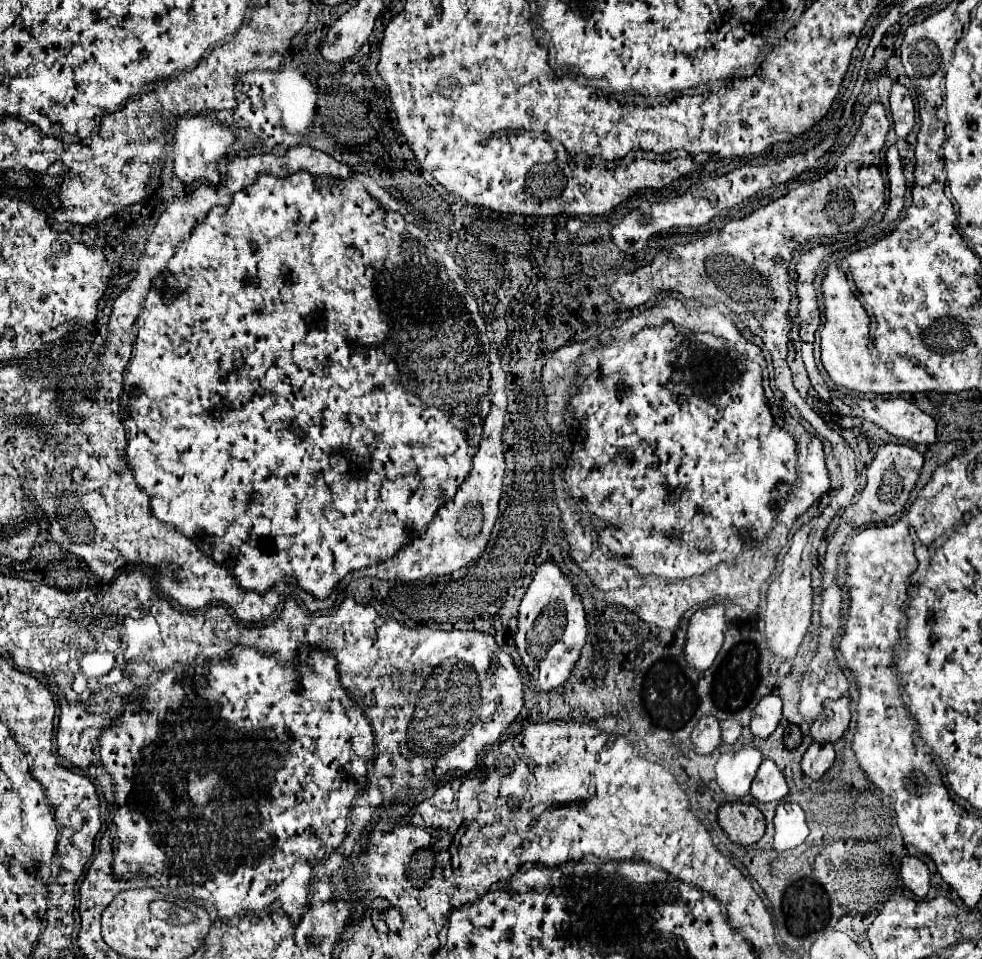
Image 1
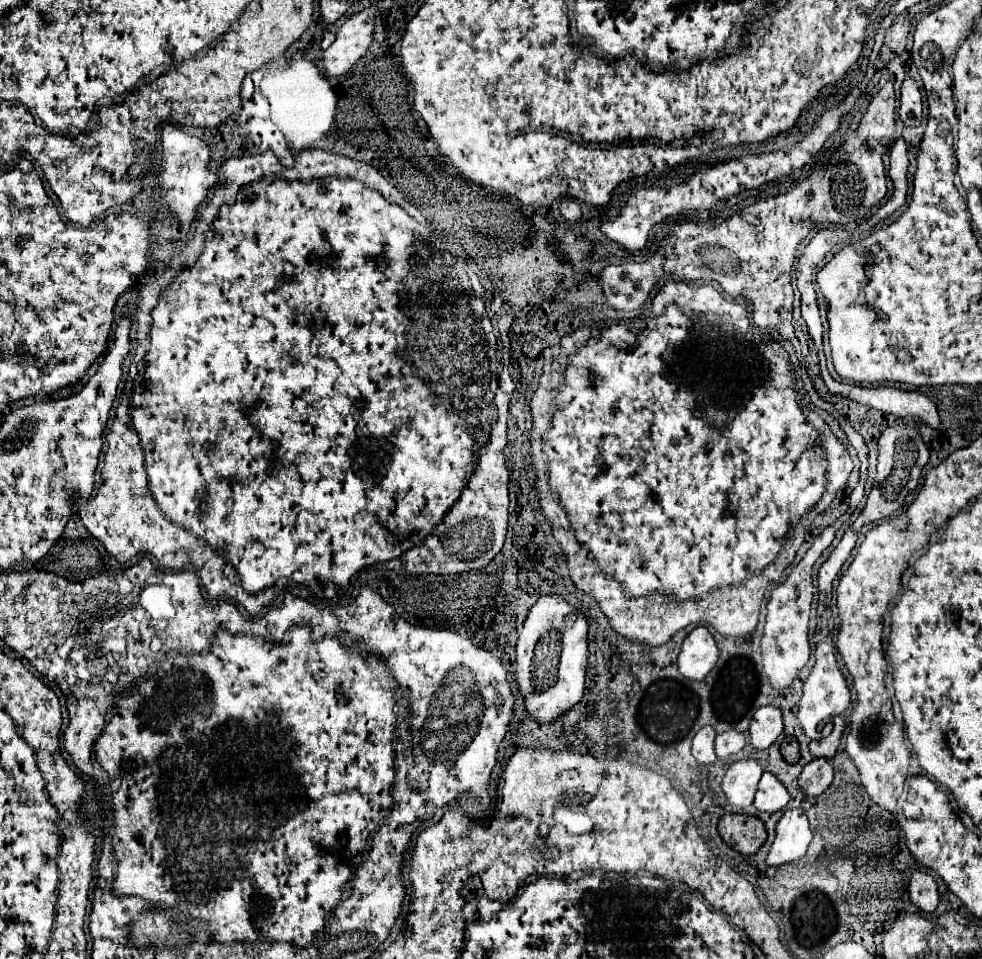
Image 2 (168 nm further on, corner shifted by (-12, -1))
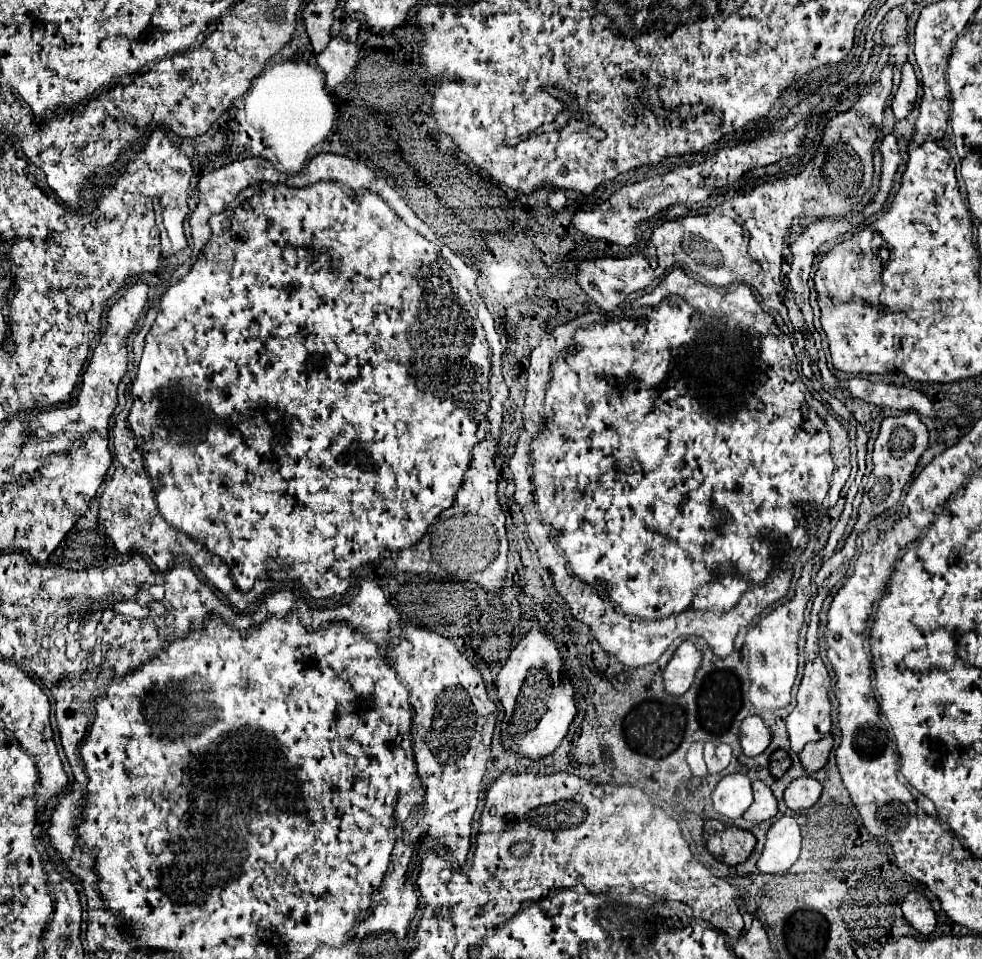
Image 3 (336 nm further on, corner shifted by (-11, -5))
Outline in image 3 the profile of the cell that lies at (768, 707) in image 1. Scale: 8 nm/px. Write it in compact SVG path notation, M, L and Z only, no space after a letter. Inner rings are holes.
M751 715L751 717L743 719L743 723L741 723L739 741L741 741L743 753L747 757L755 757L755 755L763 753L769 747L769 743L771 743L771 731L763 723L761 717Z

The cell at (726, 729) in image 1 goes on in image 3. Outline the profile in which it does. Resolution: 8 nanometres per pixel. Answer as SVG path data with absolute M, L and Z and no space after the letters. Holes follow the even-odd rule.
M705 743L705 763L709 773L723 771L731 761L731 745L711 745Z

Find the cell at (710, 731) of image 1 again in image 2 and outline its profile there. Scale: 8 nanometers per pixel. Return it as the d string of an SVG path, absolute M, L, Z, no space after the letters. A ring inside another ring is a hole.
M708 725L696 733L696 737L692 741L692 755L694 755L694 759L698 763L712 765L716 761L714 737L716 737L716 731L712 727L708 727Z

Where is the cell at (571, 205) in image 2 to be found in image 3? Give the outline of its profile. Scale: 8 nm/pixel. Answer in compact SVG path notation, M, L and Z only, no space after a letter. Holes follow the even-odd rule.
M553 191L551 193L551 197L549 197L549 207L553 209L553 211L561 211L561 209L565 209L567 207L567 197L565 197L565 193L563 191Z

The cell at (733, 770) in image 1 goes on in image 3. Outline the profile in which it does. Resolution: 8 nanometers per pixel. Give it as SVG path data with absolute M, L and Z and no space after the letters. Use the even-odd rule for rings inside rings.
M745 773L725 775L713 791L713 807L729 819L743 817L751 801L753 801L751 779Z

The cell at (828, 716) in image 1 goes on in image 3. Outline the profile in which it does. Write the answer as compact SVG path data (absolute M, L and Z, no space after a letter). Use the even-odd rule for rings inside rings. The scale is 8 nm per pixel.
M829 733L827 737L823 737L821 741L815 741L815 743L809 743L803 751L801 751L801 765L807 769L807 771L819 771L821 767L825 767L827 759L829 759L829 753L833 749L833 735Z

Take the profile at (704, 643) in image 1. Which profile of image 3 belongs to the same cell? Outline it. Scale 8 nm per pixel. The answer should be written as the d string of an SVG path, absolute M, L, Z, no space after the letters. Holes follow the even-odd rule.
M689 639L683 641L663 671L665 689L671 695L683 695L691 687L691 681L695 681L695 673L699 671L701 661L701 649Z

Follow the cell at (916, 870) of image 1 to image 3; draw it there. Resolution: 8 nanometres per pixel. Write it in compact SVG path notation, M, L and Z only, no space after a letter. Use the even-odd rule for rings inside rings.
M909 891L901 903L903 909L903 917L921 933L921 935L929 935L933 933L937 919L935 919L935 911L931 907L931 901L919 893L919 891Z

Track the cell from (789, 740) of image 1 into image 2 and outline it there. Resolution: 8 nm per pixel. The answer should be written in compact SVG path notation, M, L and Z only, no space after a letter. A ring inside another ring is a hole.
M784 737L782 745L780 745L780 753L782 753L782 757L784 757L786 763L796 763L800 759L798 741L794 737Z

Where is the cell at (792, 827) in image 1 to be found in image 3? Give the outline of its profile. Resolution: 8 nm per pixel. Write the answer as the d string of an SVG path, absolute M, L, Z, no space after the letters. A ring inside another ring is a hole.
M781 817L767 833L767 843L757 861L757 869L761 873L783 873L799 859L799 851L801 829L795 817Z

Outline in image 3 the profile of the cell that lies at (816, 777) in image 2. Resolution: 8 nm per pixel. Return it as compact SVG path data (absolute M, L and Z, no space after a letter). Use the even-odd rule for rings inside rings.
M799 777L791 781L791 785L785 791L785 803L789 809L809 809L813 807L821 797L821 783L813 777Z

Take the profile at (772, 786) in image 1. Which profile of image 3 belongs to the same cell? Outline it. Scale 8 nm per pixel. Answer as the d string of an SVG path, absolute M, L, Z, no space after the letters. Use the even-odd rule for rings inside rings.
M753 781L753 795L755 795L755 801L745 811L743 817L753 823L773 819L777 815L777 799L775 799L773 791L763 781Z

